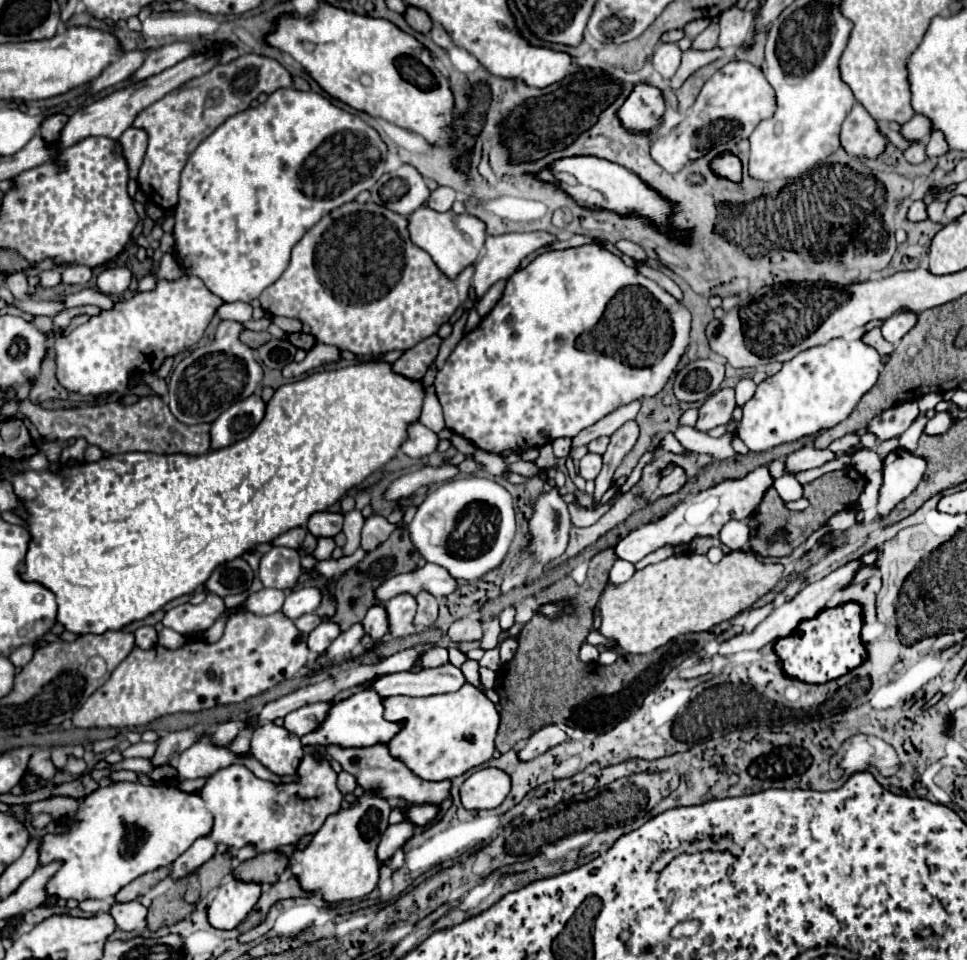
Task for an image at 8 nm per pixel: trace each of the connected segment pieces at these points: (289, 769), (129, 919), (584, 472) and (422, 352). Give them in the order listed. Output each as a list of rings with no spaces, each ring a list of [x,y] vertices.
[[[272,722],[260,724],[250,742],[250,752],[270,772],[278,776],[294,776],[304,756],[300,738]]]
[[[138,900],[126,902],[126,904],[114,902],[112,908],[110,908],[110,914],[112,914],[114,920],[116,920],[116,926],[118,926],[120,930],[126,930],[126,932],[140,928],[142,922],[144,922],[144,918],[146,918],[146,912],[148,912],[148,910],[146,910]]]
[[[586,454],[578,464],[578,474],[584,480],[594,480],[602,468],[602,456],[598,454]]]
[[[430,336],[422,342],[418,342],[414,348],[406,350],[400,360],[396,360],[392,366],[398,374],[404,374],[406,378],[420,380],[428,366],[434,362],[438,348],[440,348],[440,336]]]

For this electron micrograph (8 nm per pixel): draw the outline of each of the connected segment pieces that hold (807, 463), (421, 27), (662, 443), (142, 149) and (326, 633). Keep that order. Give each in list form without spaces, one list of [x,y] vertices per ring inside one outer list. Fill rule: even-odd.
[[[808,442],[804,448],[792,452],[788,458],[786,458],[786,468],[790,474],[794,472],[802,472],[802,470],[810,470],[810,468],[818,468],[826,462],[834,460],[834,452],[830,448],[814,448],[812,442]]]
[[[408,6],[408,8],[406,8],[406,12],[404,12],[404,18],[406,18],[408,26],[410,26],[410,28],[414,28],[416,32],[428,34],[428,32],[430,32],[430,28],[432,28],[432,20],[430,20],[430,16],[428,16],[424,10],[420,10],[420,8]]]
[[[664,434],[660,440],[658,440],[658,448],[660,450],[668,450],[668,452],[676,452],[676,454],[680,454],[680,452],[684,452],[684,448],[682,448],[682,444],[674,438],[674,434]]]
[[[130,126],[118,140],[122,144],[122,150],[124,150],[124,156],[128,160],[128,168],[130,168],[130,176],[136,178],[138,176],[138,168],[142,166],[142,156],[146,154],[146,142],[148,142],[148,136],[142,128],[136,128],[136,126]]]
[[[324,620],[320,626],[316,626],[312,632],[310,632],[310,638],[308,638],[308,648],[316,654],[322,654],[326,652],[326,648],[332,644],[332,640],[340,634],[340,626],[332,620]]]

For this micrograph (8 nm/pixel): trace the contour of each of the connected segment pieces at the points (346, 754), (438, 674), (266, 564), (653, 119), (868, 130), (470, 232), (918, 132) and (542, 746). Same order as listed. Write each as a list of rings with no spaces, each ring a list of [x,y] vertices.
[[[328,744],[326,750],[328,750],[328,756],[334,758],[342,766],[342,770],[350,772],[366,792],[372,792],[378,798],[386,798],[386,800],[402,798],[408,804],[436,804],[436,806],[440,806],[450,796],[450,788],[452,788],[450,780],[442,780],[442,782],[418,780],[418,776],[414,776],[400,760],[394,760],[388,754],[386,744],[374,744],[374,746],[364,746],[364,748],[342,748],[336,744]]]
[[[444,664],[430,670],[410,670],[410,672],[396,672],[396,674],[382,674],[376,676],[366,688],[376,690],[382,698],[386,696],[432,696],[432,694],[446,694],[456,692],[464,684],[464,676],[460,668],[452,664]]]
[[[272,548],[260,558],[258,576],[266,588],[294,590],[298,586],[300,574],[300,552],[294,548]]]
[[[638,82],[618,110],[620,124],[632,134],[648,134],[664,120],[664,96],[660,88]]]
[[[854,104],[842,124],[840,146],[854,158],[878,158],[886,150],[888,138],[880,132],[878,122],[868,110],[862,104]]]
[[[422,204],[418,210],[414,210],[408,216],[408,232],[410,240],[428,252],[434,260],[434,264],[442,270],[446,278],[456,278],[464,268],[472,266],[484,246],[486,240],[486,224],[470,214],[456,214],[452,210],[448,212],[434,212],[426,204]]]
[[[916,114],[910,122],[906,122],[906,124],[902,126],[902,134],[904,134],[904,138],[908,138],[908,140],[928,142],[930,132],[932,132],[932,120],[926,118],[926,116],[922,116],[922,114]]]
[[[556,724],[544,726],[544,728],[536,730],[536,732],[530,736],[528,744],[518,752],[518,760],[524,760],[524,762],[526,762],[526,760],[534,760],[536,756],[544,754],[548,748],[552,748],[552,746],[564,742],[564,740],[566,740],[566,734],[564,734]]]

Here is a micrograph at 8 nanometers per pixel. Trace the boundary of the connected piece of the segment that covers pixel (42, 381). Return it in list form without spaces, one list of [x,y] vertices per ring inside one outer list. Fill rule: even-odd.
[[[52,348],[46,350],[46,356],[42,360],[42,370],[40,376],[30,392],[30,400],[40,404],[46,400],[46,396],[64,396],[68,394],[56,380],[56,352]]]

